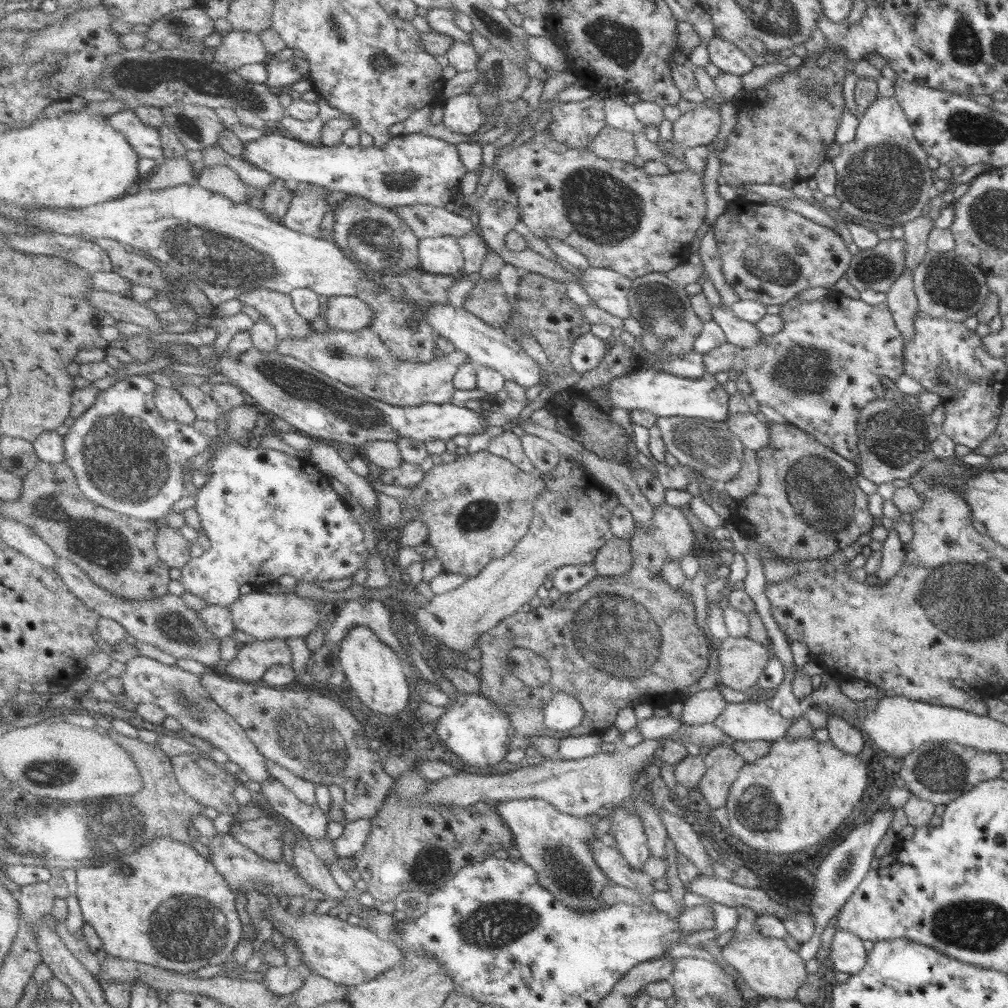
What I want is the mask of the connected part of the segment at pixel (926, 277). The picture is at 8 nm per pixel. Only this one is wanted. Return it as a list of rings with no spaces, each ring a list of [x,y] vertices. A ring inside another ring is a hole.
[[[929,251],[924,260],[913,268],[912,275],[919,310],[932,318],[947,318],[954,322],[965,321],[970,316],[975,316],[990,293],[982,270],[954,251],[944,254]]]

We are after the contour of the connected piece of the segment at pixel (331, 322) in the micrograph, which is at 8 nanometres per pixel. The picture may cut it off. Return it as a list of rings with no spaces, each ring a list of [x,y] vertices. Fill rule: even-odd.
[[[330,296],[326,320],[330,329],[356,332],[371,325],[377,312],[357,296]]]

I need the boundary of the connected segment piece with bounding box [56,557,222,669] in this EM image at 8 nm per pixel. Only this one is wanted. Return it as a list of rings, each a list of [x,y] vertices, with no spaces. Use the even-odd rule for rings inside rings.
[[[59,557],[56,570],[70,590],[80,596],[90,609],[102,614],[102,617],[118,620],[138,641],[154,645],[176,659],[193,659],[213,669],[217,669],[222,662],[222,642],[208,630],[204,620],[198,616],[198,611],[192,610],[182,596],[169,594],[153,600],[128,600],[96,584],[73,560]]]

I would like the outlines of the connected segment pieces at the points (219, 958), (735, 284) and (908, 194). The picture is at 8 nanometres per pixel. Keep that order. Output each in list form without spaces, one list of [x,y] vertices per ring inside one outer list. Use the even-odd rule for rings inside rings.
[[[161,836],[135,853],[109,860],[103,867],[80,868],[78,878],[76,895],[84,920],[97,931],[109,954],[188,973],[204,965],[226,964],[242,944],[244,924],[236,908],[235,890],[213,861],[208,861],[189,843]]]
[[[737,198],[728,203],[712,230],[721,269],[730,288],[742,300],[758,301],[765,305],[783,305],[807,288],[833,287],[846,274],[852,260],[846,244],[836,231],[769,202],[758,203]]]
[[[880,94],[876,101],[859,117],[859,126],[852,142],[841,144],[841,153],[831,160],[837,177],[835,196],[840,200],[844,212],[858,216],[869,222],[880,222],[889,228],[903,226],[905,221],[918,218],[924,205],[938,192],[932,179],[932,170],[927,164],[927,154],[916,140],[910,122],[904,110],[893,98],[884,98]]]

